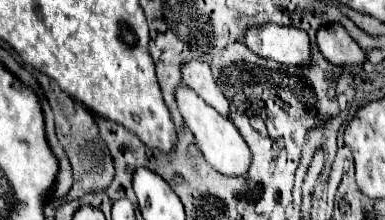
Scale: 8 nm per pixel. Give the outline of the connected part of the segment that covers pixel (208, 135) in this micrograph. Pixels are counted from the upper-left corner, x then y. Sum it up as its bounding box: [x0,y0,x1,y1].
[175,86,251,176]

